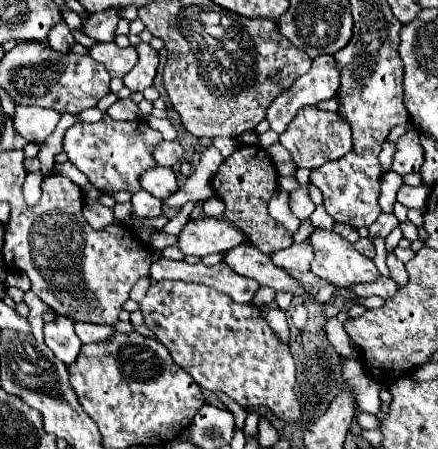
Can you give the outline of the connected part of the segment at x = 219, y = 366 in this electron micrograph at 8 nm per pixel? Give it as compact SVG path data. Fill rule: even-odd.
M158 281L152 285L146 293L146 297L140 301L140 311L144 315L144 321L148 329L154 331L154 335L168 347L172 359L192 375L192 379L208 391L222 391L230 399L234 399L238 405L246 407L268 407L272 413L276 413L282 419L296 421L300 417L300 405L294 397L294 359L286 345L282 345L272 329L266 325L266 321L260 317L260 309L252 305L238 305L226 295L194 283L182 283L182 281Z

